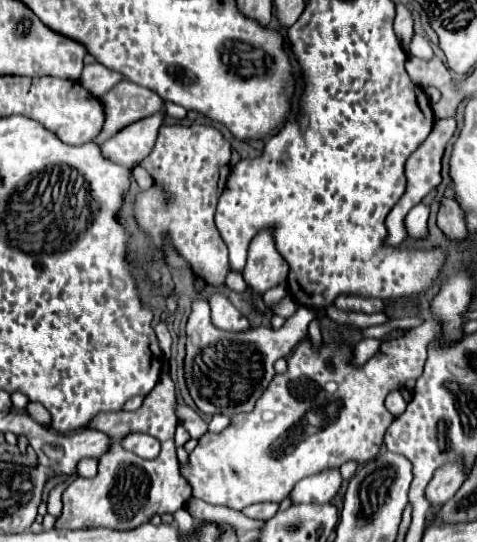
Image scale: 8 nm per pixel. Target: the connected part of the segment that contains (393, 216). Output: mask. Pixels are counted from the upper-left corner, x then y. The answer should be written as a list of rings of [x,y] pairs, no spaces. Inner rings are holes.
[[[445,118],[445,120],[437,120],[433,130],[431,130],[431,136],[427,136],[427,140],[419,146],[419,150],[415,150],[407,164],[405,164],[405,176],[407,176],[407,190],[405,190],[405,196],[395,204],[395,208],[389,212],[385,224],[387,224],[387,246],[399,246],[407,232],[405,232],[405,224],[403,224],[403,218],[407,216],[407,212],[419,204],[439,182],[441,182],[441,158],[443,158],[443,152],[445,152],[445,144],[447,140],[453,136],[455,132],[455,118]]]

